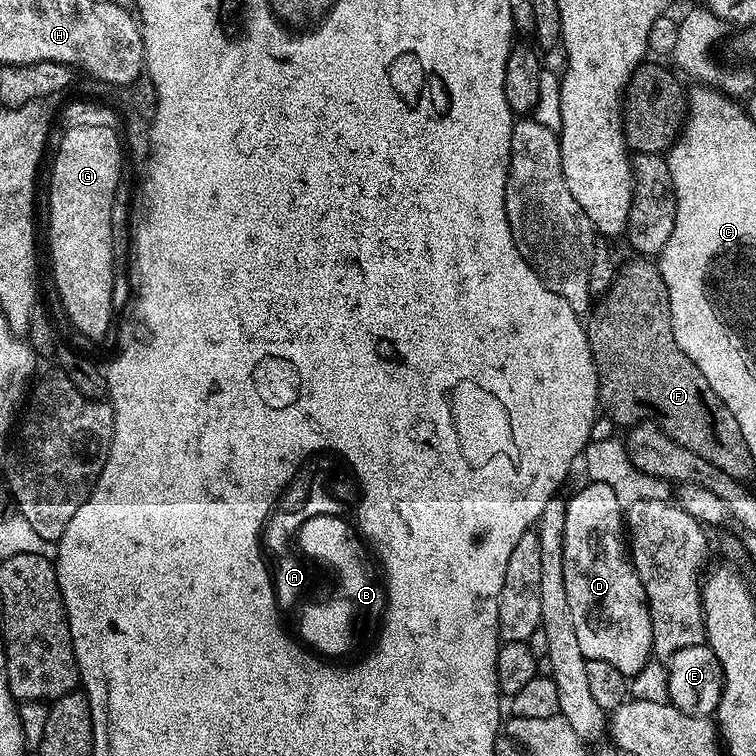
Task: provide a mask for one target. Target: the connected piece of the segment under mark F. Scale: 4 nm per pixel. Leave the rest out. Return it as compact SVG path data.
M632 258L625 268L623 265L617 271L615 282L605 296L599 297L597 304L600 305L597 308L595 305L587 317L586 331L596 367L598 404L608 419L625 426L652 424L678 445L692 450L730 478L747 481L754 457L746 446L746 438L742 438L742 430L738 430L738 421L732 417L730 410L726 410L722 398L710 390L698 366L694 366L694 362L682 354L682 346L674 342L670 298L659 267L651 259Z

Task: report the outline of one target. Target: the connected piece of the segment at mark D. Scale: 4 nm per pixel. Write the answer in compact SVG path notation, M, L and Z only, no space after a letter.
M595 482L585 483L585 488L580 488L572 497L566 500L566 530L564 531L564 541L562 542L562 574L566 580L566 599L570 601L570 610L574 613L574 630L578 634L578 646L582 650L582 654L590 660L598 662L610 662L610 666L614 666L614 670L618 670L625 678L631 678L638 674L638 670L642 670L642 666L646 666L646 662L653 659L652 651L652 627L650 626L650 610L648 609L648 599L646 598L646 590L642 586L642 582L638 578L636 568L630 559L630 548L626 543L626 516L620 507L614 490L610 490L610 486L602 486Z

